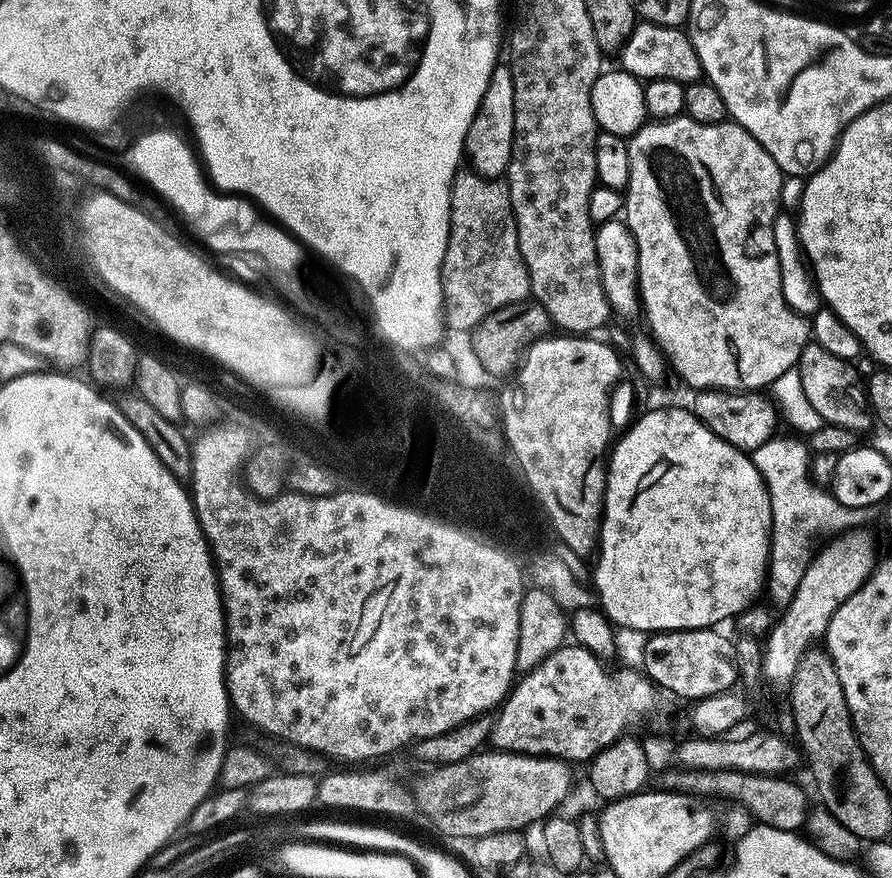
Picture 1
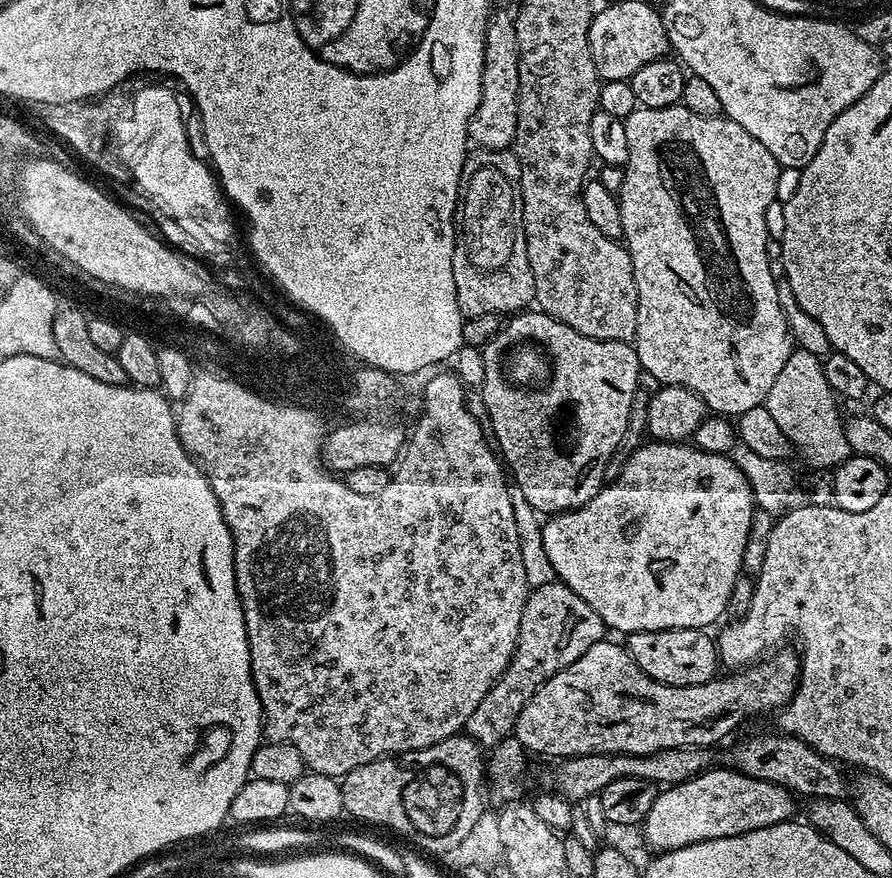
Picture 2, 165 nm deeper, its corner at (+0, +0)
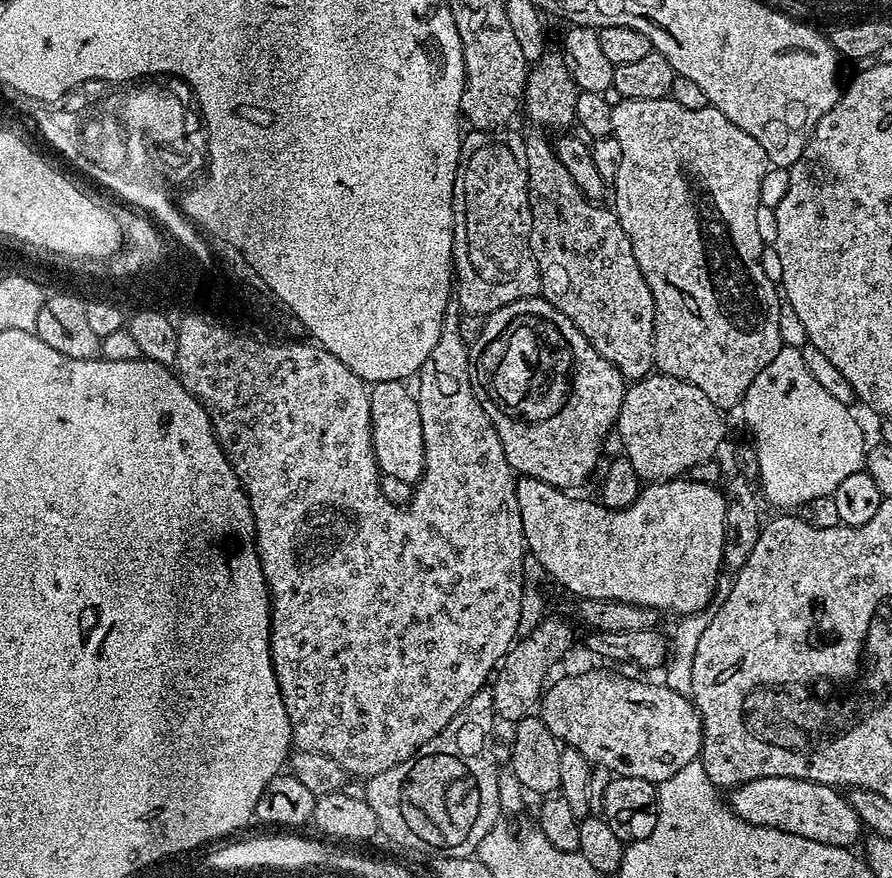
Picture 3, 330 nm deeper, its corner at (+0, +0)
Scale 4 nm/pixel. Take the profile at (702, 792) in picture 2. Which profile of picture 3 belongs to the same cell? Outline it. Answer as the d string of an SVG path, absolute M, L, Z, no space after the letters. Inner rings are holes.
M758 778L731 789L730 808L740 819L756 828L777 828L814 842L848 848L856 839L856 843L861 839L862 825L847 795L839 796L836 792L839 791L833 785L798 778Z

